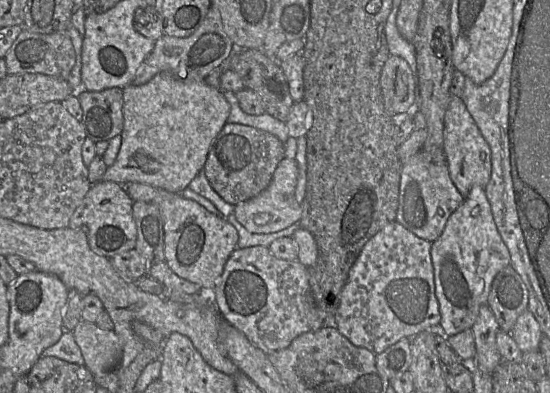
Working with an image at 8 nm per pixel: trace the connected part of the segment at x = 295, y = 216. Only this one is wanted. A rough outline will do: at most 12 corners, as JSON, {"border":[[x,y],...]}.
{"border":[[284,158],[263,192],[234,207],[252,234],[299,223],[296,160]]}

